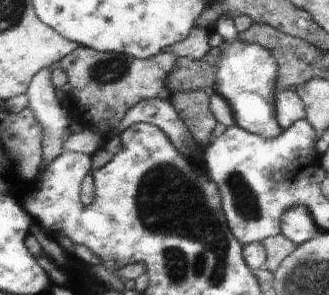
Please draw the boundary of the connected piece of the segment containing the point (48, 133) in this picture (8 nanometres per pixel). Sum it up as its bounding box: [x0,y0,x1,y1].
[24,67,72,163]

